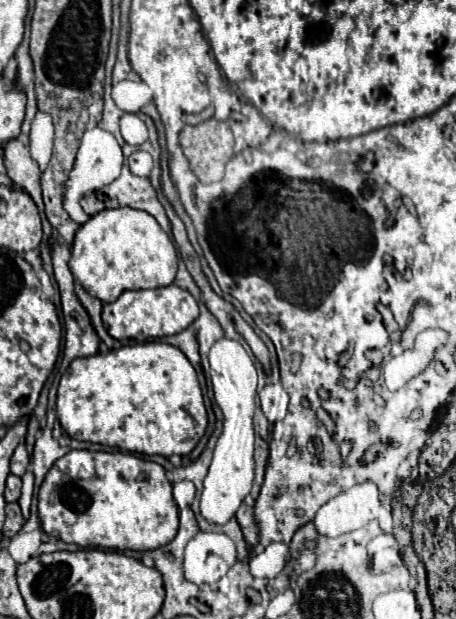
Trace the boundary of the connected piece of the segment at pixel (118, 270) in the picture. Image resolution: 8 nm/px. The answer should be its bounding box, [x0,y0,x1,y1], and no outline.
[70,208,178,302]

